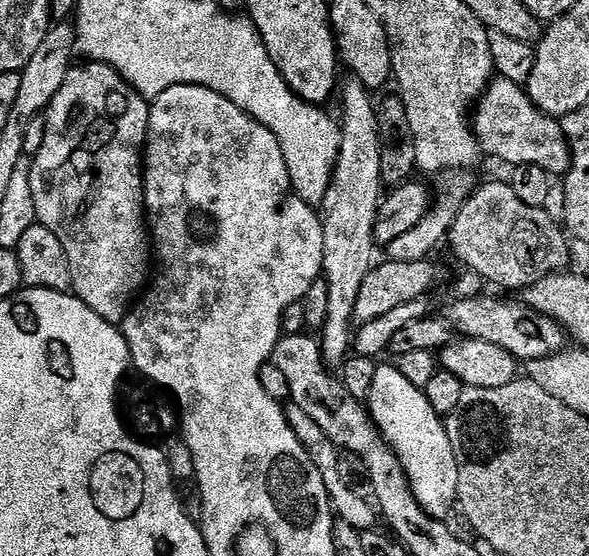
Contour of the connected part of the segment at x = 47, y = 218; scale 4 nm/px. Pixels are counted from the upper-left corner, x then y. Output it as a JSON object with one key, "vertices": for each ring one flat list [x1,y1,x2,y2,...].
{"vertices":[[83,62,83,65,72,67,67,76,67,81,57,90,51,105,45,113,45,140,39,153,33,156,31,164,31,204,35,207,34,219,43,224,57,238,61,238,61,246,65,246,65,258,69,258,69,270,71,271,71,283,74,295,79,297,89,310,93,310,101,318,105,318,111,324,122,325,128,312,131,311,132,301,127,301,130,296,138,297,144,291,148,283,147,267,153,264,153,248,149,243,149,224,145,219,145,205,143,202,143,153,147,143,147,127,151,117,151,105,144,97,140,96,118,72,114,72,107,64]]}

